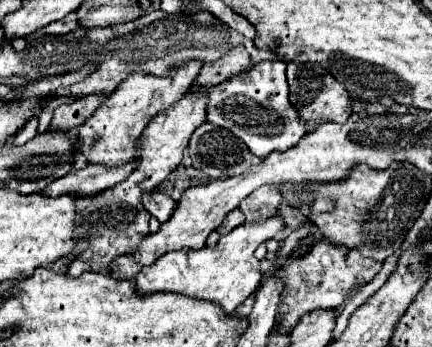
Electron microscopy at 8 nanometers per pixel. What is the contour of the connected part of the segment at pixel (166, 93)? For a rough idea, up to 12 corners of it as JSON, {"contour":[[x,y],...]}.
{"contour":[[201,60],[131,74],[79,128],[91,164],[135,158],[145,126],[181,98]]}

